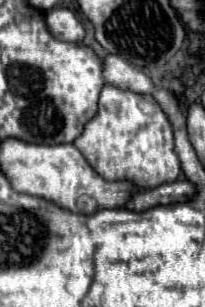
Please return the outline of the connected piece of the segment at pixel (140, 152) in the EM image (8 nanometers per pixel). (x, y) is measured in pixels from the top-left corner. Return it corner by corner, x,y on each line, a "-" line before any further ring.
110,83
104,85
98,111
84,125
74,147
106,181
134,181
138,189
154,189
162,183
172,183
182,171
174,151
174,129
158,101
152,95
118,89

